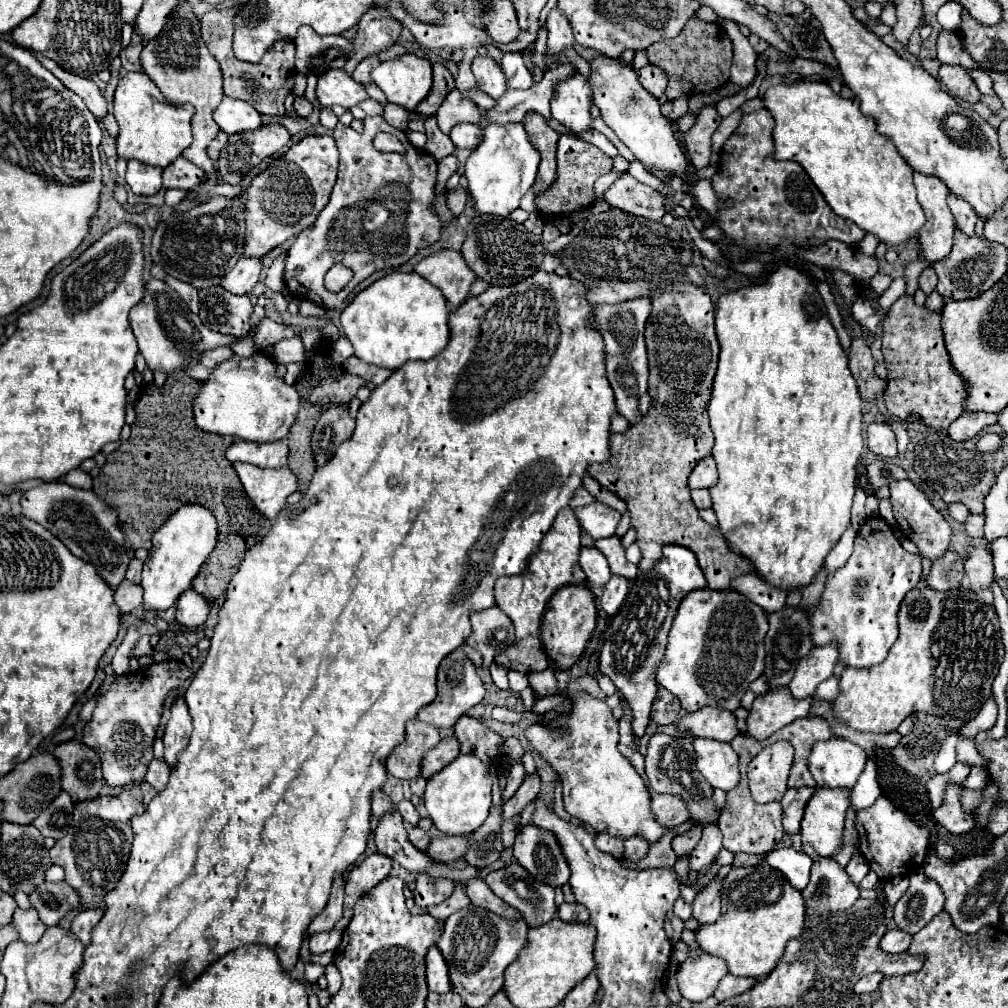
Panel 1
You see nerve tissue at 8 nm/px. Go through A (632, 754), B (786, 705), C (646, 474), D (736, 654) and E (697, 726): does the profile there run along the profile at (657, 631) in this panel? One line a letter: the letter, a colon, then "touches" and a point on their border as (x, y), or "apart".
A: touches (631, 716)
B: apart
C: touches (682, 548)
D: touches (670, 631)
E: apart

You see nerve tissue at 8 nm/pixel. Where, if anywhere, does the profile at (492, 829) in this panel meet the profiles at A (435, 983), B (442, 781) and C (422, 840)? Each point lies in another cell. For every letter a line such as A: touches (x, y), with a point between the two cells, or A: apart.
A: apart
B: touches (483, 822)
C: apart

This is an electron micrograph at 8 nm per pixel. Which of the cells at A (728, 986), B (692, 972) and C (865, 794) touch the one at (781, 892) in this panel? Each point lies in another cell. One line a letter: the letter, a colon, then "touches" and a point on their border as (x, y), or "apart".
A: touches (743, 976)
B: touches (720, 958)
C: apart

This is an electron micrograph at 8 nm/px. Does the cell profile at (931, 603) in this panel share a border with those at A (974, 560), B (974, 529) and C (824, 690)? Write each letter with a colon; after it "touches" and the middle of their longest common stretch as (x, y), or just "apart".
A: touches (967, 589)
B: apart
C: touches (839, 690)

